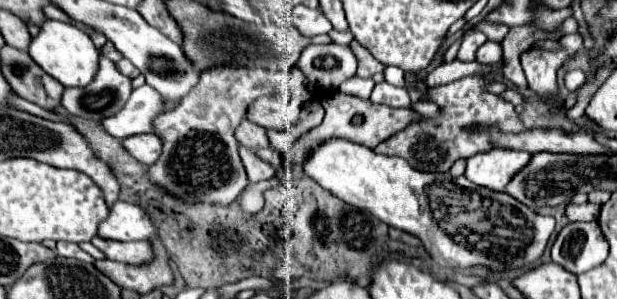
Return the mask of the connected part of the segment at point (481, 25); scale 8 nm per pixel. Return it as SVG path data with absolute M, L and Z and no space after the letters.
M477 22L473 28L483 30L487 36L503 36L503 38L505 38L505 34L509 32L507 26L503 26L503 24L493 24L493 22Z

